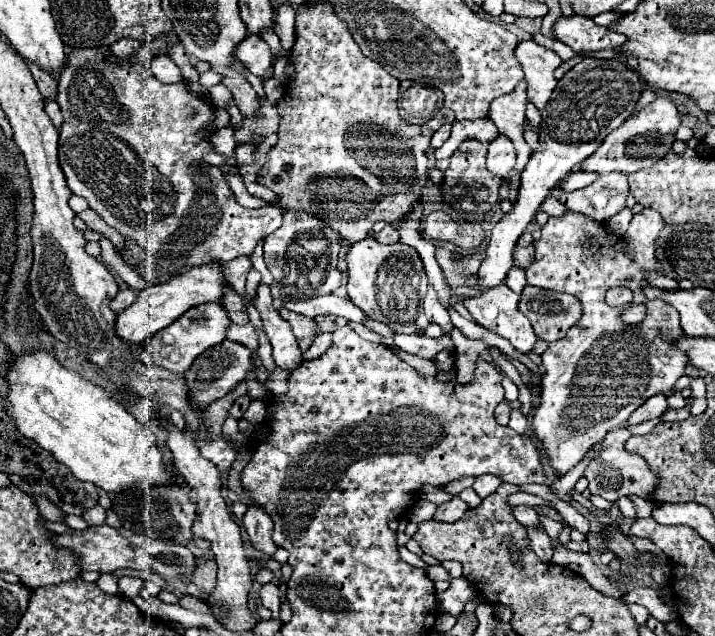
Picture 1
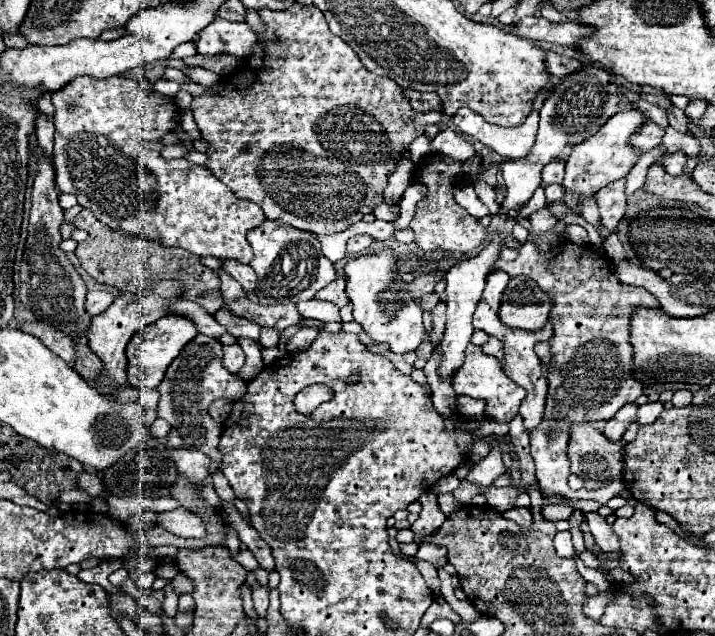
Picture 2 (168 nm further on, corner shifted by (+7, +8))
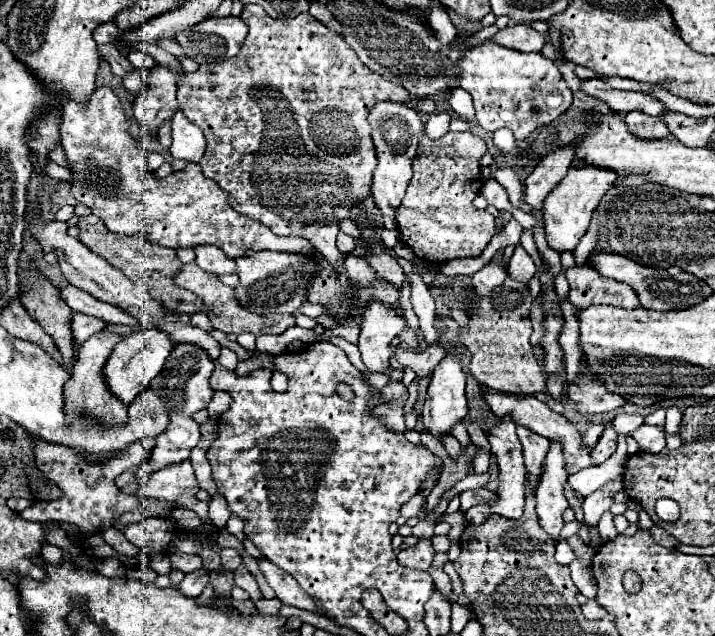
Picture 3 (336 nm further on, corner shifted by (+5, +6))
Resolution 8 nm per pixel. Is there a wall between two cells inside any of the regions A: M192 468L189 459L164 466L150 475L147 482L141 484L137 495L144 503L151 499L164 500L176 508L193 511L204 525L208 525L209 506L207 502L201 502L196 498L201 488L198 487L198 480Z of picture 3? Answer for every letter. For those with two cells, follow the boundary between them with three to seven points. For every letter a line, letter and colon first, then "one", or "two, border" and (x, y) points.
A: one

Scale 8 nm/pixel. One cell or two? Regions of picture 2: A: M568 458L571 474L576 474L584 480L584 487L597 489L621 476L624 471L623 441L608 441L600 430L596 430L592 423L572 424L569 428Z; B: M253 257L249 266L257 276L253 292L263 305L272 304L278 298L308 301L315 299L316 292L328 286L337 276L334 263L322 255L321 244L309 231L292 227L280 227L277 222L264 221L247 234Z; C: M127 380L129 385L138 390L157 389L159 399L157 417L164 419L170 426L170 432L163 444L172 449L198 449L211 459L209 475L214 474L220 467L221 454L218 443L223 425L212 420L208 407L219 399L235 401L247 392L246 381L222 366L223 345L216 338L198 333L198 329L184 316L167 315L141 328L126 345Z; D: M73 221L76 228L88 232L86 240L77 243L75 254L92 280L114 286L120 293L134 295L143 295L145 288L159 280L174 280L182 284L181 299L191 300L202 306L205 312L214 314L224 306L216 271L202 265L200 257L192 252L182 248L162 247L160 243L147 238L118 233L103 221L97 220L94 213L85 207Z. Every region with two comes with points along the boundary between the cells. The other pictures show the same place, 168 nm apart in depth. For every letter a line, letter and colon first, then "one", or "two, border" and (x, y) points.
A: one
B: one
C: two, border (198, 334), (177, 354), (165, 369), (157, 388)
D: one

